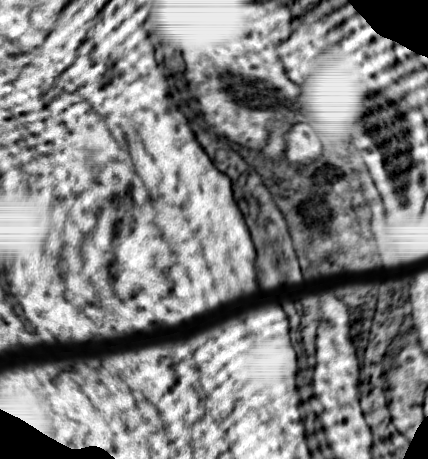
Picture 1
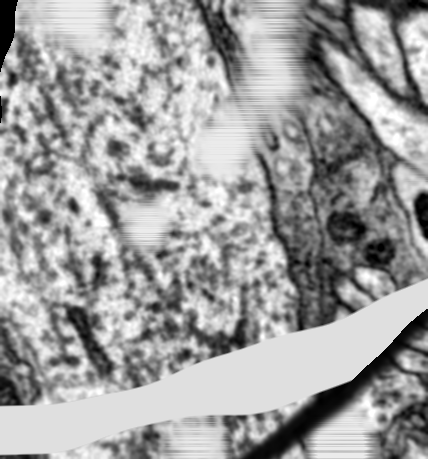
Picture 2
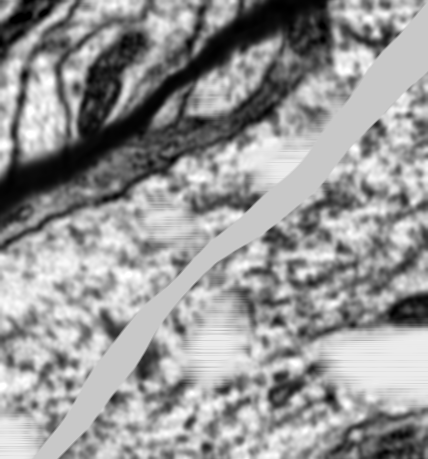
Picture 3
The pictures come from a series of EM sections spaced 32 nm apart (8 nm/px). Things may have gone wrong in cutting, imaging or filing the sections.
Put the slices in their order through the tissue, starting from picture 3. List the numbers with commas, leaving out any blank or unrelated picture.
3, 2, 1

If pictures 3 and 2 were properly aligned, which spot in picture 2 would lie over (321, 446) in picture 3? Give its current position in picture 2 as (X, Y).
(20, 340)

